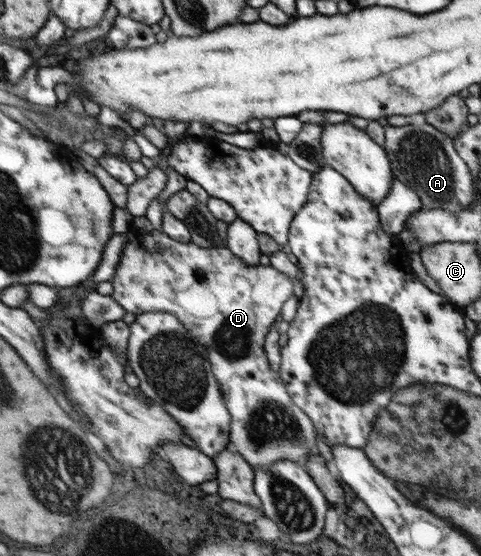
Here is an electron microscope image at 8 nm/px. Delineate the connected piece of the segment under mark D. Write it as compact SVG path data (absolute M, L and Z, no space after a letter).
M131 226L125 234L125 239L128 241L125 242L120 263L109 281L113 301L134 316L149 311L171 313L184 324L187 331L192 332L192 335L205 345L208 349L208 362L222 392L221 397L232 416L229 443L247 465L252 469L267 469L275 462L287 460L304 468L309 455L318 453L315 427L312 420L293 403L285 384L273 370L264 351L264 339L268 335L269 327L279 315L279 309L285 303L285 299L291 297L291 277L271 269L271 266L258 264L249 267L247 263L241 263L241 259L237 259L227 247L197 247L197 244L190 241L183 243L174 240L161 230L141 233Z

